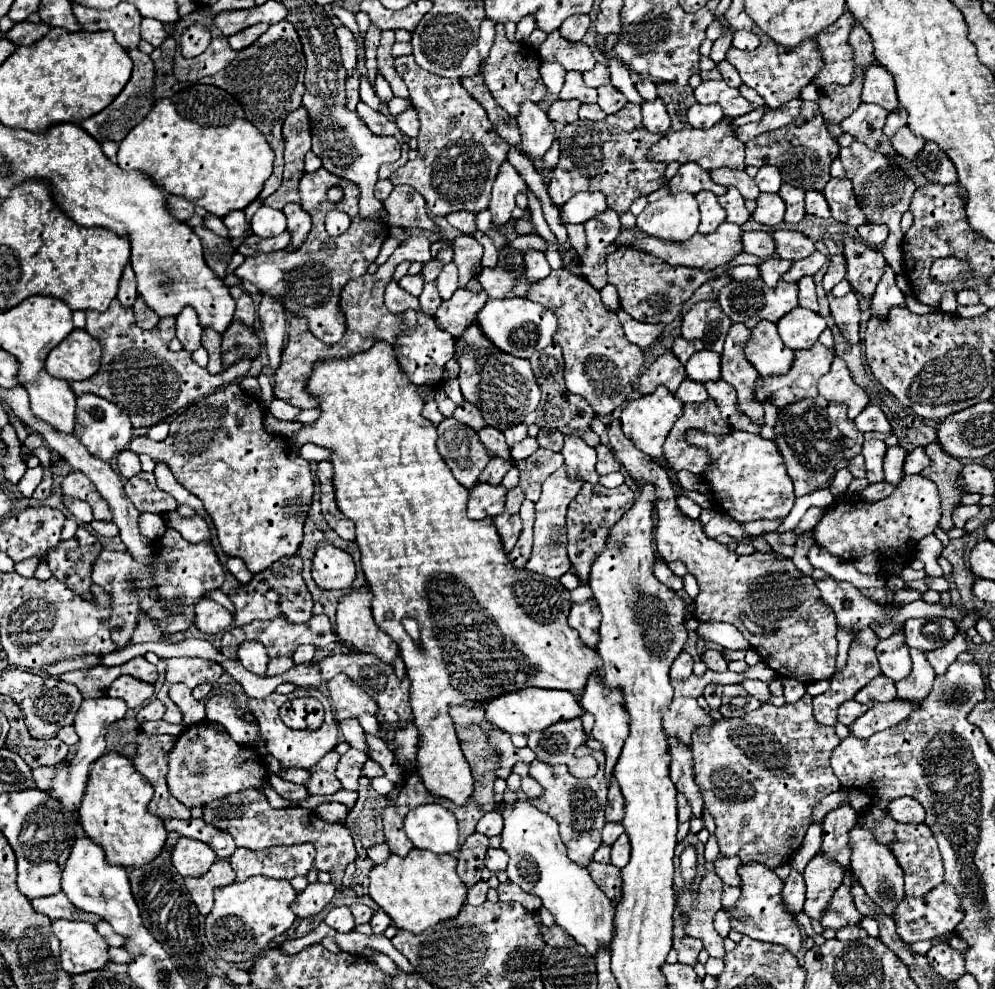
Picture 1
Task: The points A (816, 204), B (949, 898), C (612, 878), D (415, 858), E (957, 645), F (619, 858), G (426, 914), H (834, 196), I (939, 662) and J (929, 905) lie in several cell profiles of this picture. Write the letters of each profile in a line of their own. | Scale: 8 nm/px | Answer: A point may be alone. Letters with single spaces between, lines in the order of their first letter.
A
B J
C
D G
E I
F
H

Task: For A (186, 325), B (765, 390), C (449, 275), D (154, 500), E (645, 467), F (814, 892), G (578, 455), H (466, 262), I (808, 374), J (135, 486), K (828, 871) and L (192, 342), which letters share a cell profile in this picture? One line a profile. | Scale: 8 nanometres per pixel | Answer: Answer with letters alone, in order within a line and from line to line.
A L
B I
C
D J
E
F K
G
H

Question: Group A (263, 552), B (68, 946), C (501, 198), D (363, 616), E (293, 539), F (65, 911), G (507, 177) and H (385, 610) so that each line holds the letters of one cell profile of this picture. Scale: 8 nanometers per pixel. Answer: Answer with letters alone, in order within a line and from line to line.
A E
B
C G
D
F
H

